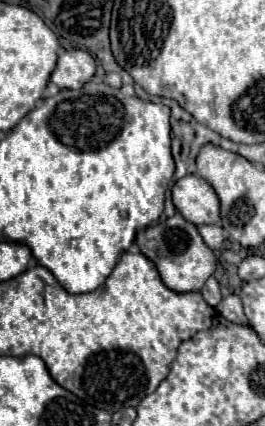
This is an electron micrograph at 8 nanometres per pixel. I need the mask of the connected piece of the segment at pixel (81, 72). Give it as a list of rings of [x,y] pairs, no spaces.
[[[80,48],[64,50],[58,56],[58,66],[52,72],[52,82],[58,88],[82,88],[96,72],[94,58]]]

